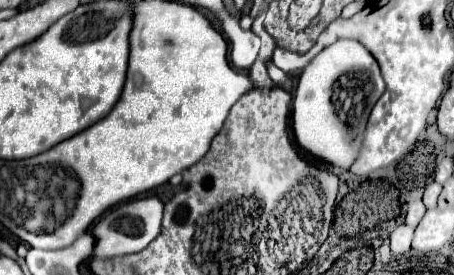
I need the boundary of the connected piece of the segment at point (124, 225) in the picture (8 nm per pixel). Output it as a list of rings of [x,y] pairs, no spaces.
[[[158,197],[132,199],[132,201],[126,201],[110,209],[94,223],[94,229],[92,229],[96,237],[94,257],[100,259],[100,257],[116,257],[116,255],[128,255],[128,253],[142,251],[160,233],[162,213],[164,213],[164,203]]]

